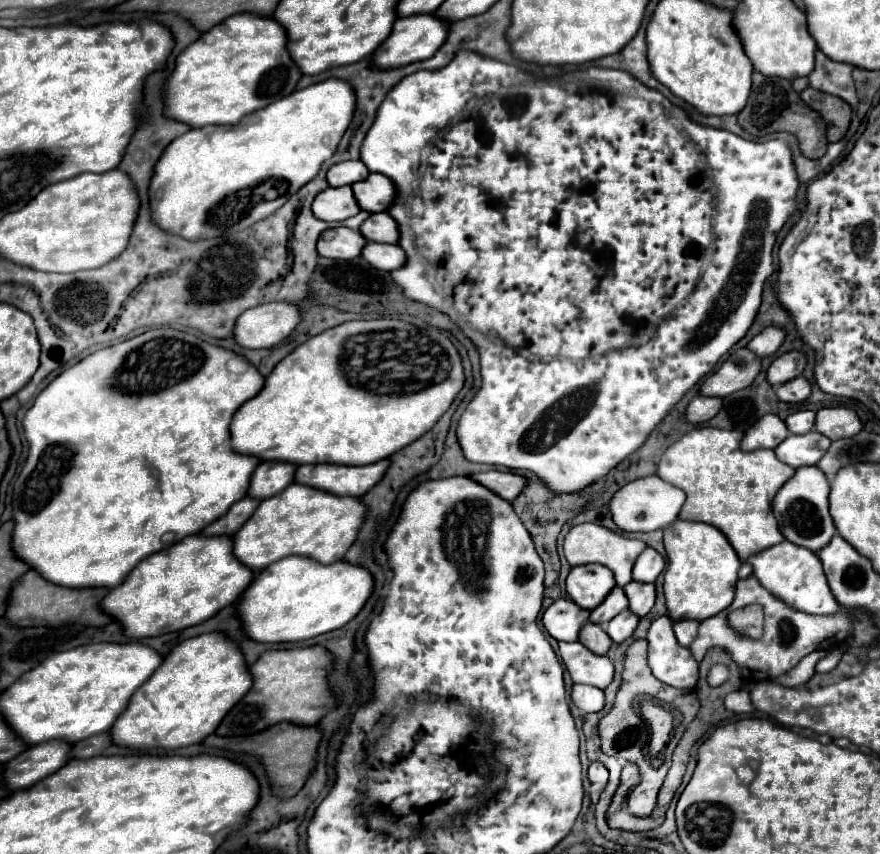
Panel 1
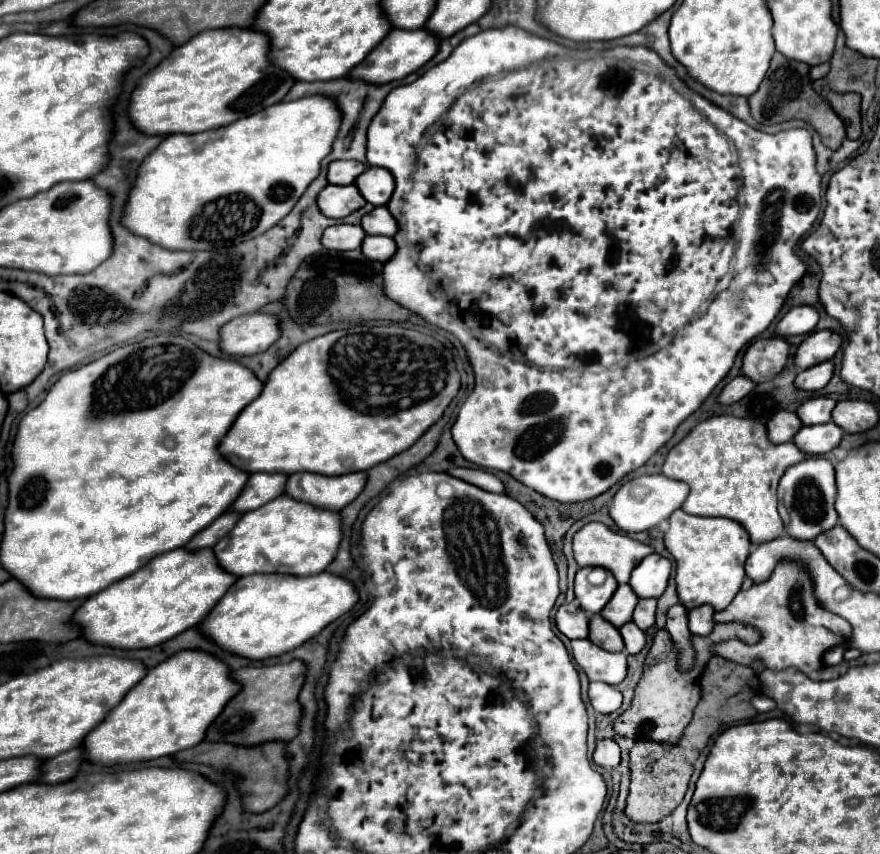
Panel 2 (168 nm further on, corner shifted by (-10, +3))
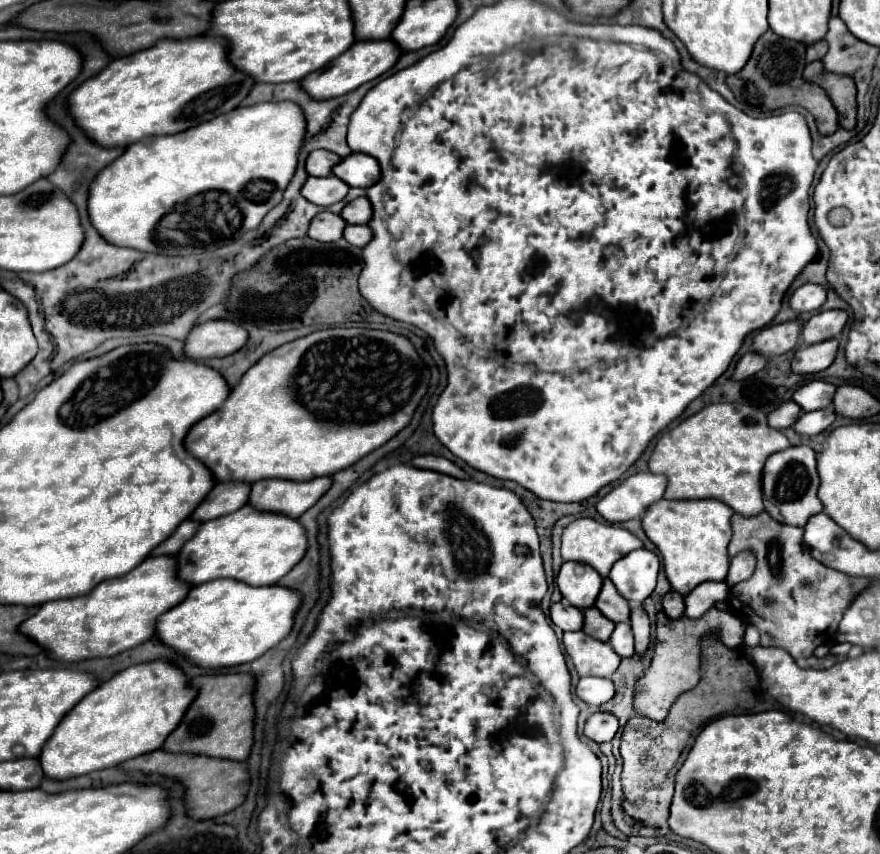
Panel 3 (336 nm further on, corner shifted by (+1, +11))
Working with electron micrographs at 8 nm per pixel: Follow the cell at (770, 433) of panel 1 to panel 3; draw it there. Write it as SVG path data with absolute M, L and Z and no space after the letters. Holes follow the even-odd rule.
M784 401L780 407L776 407L772 413L768 413L768 425L772 429L786 429L796 423L800 417L800 407L794 401Z

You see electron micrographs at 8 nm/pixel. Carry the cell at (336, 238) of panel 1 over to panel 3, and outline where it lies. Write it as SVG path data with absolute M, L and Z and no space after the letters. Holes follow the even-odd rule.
M322 211L312 219L308 235L316 241L330 243L330 241L342 239L344 229L346 229L346 221L342 221L340 215L334 215L330 211Z

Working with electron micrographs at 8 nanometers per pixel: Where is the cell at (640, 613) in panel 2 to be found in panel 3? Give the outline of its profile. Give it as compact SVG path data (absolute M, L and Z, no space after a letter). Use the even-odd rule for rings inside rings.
M642 607L632 609L630 625L634 631L634 639L636 639L636 653L646 651L646 647L650 643L650 621L648 621L648 615Z

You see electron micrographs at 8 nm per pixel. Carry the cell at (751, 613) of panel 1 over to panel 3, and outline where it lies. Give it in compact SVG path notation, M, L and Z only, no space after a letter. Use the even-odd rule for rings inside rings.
M716 607L708 609L700 619L692 621L688 617L680 617L680 621L668 619L662 611L656 619L656 647L646 673L638 679L636 695L634 695L634 711L642 717L664 721L672 703L692 687L696 687L700 679L700 643L708 633L718 635L726 647L740 647L744 639L744 623L728 611L720 611Z

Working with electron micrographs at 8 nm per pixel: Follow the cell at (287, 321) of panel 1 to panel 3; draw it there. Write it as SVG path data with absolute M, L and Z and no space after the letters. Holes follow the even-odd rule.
M212 319L196 325L186 337L186 355L194 361L226 357L240 351L248 341L248 331L232 319Z

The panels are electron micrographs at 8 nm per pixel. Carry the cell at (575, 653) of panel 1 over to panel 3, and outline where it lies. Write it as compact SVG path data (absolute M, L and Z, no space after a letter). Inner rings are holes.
M582 631L564 633L562 641L580 677L610 677L620 665L620 657L610 643L602 643Z

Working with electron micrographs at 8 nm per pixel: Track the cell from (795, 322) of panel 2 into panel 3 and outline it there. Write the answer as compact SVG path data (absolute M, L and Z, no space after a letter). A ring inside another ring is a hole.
M806 283L792 293L788 303L790 303L790 309L794 309L796 313L808 313L808 311L820 309L824 301L826 301L826 289L822 285Z

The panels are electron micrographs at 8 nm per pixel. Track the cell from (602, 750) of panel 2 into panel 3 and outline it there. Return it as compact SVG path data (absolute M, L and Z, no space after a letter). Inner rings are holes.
M594 713L588 717L584 735L596 743L608 743L618 731L618 719L612 713Z

